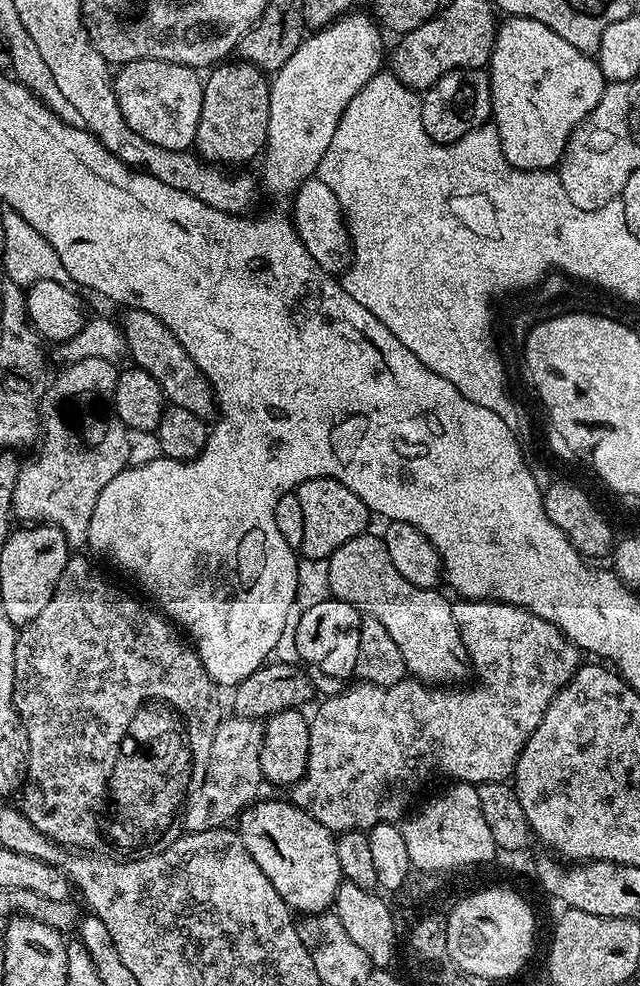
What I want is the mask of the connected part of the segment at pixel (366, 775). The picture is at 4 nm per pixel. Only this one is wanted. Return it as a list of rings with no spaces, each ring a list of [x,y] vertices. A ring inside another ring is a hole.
[[[460,598],[453,603],[452,613],[454,614],[454,622],[460,631],[464,649],[468,651],[471,671],[474,676],[476,672],[477,678],[480,679],[480,685],[473,692],[443,692],[445,690],[443,687],[432,687],[412,678],[400,680],[389,688],[378,688],[375,684],[356,682],[348,686],[353,686],[353,688],[348,688],[345,692],[340,692],[337,696],[322,701],[320,709],[314,714],[311,713],[308,726],[308,761],[304,776],[291,785],[292,796],[290,795],[290,800],[302,811],[310,813],[319,824],[326,826],[329,832],[333,834],[358,832],[373,828],[376,824],[396,824],[409,811],[408,803],[415,798],[416,791],[420,788],[420,780],[428,780],[431,776],[449,776],[449,781],[467,782],[473,786],[507,781],[515,773],[516,759],[519,758],[524,743],[532,737],[532,732],[542,722],[544,712],[548,709],[552,699],[568,685],[570,678],[582,663],[580,649],[572,641],[566,639],[560,629],[554,627],[550,622],[546,622],[538,614],[534,614],[529,608],[520,607],[519,604],[506,604],[503,600],[491,598],[486,600]]]

